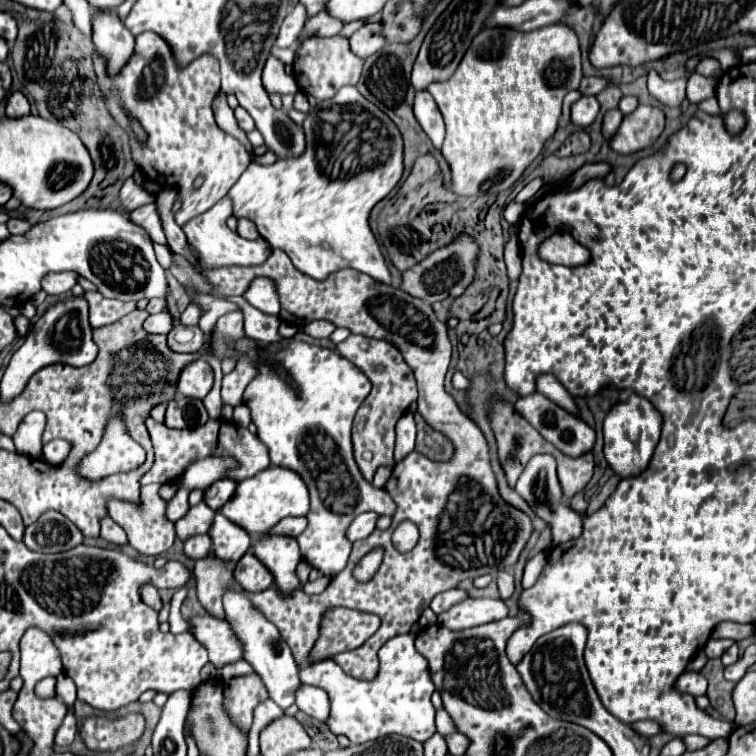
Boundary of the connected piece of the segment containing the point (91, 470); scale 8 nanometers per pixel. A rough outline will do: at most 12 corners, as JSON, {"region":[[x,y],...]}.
{"region":[[122,413],[108,419],[100,445],[76,473],[100,481],[136,469],[145,450]]}

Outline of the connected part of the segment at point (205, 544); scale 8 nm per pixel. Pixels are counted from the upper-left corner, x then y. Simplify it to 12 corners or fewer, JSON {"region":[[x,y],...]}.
{"region":[[192,535],[184,541],[188,559],[212,555],[208,535]]}

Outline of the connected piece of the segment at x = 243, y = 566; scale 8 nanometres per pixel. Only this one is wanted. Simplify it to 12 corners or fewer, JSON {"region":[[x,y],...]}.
{"region":[[250,551],[236,563],[234,579],[248,593],[274,583]]}

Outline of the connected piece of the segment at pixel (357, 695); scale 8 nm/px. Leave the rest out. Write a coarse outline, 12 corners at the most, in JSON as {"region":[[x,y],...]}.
{"region":[[414,635],[386,641],[372,681],[334,661],[300,669],[352,743],[436,733]]}

